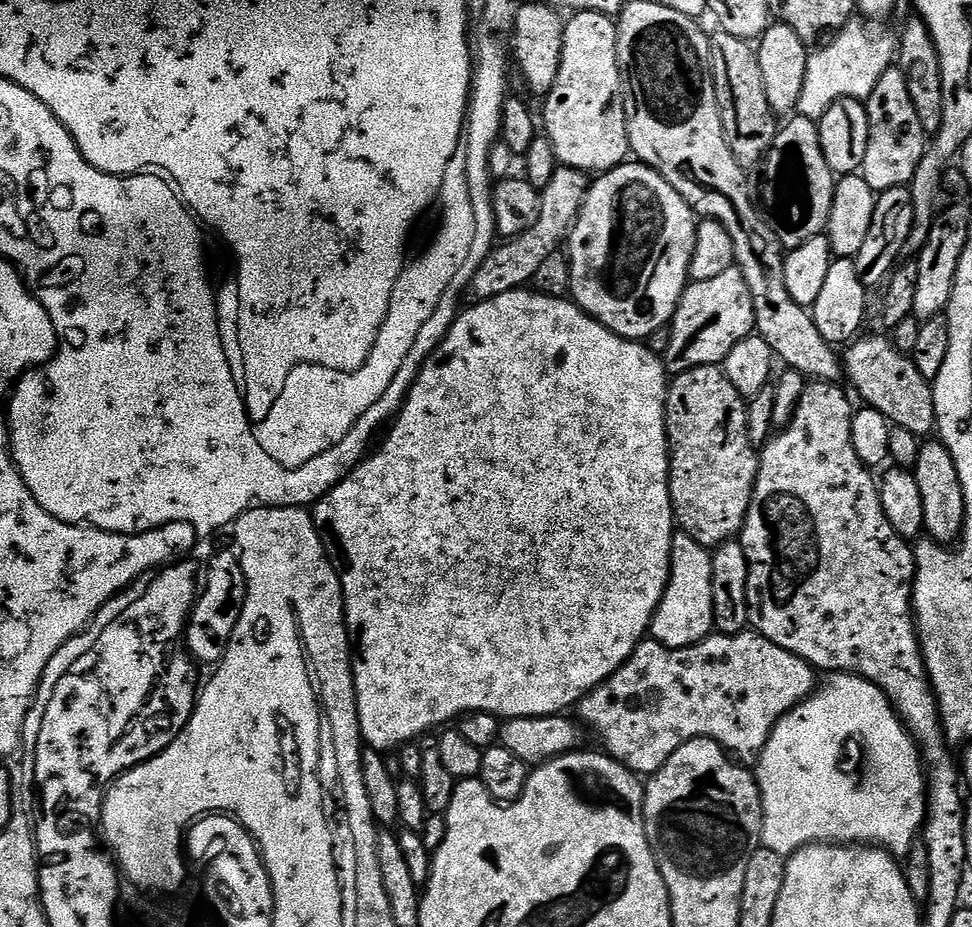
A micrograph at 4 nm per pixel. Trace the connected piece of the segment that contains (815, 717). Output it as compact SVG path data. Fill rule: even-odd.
M833 672L825 680L828 681L825 684L823 681L803 702L803 707L808 708L808 721L805 724L800 721L800 708L790 709L773 726L766 746L760 751L754 775L762 802L763 847L785 858L806 844L831 843L875 846L897 858L903 857L917 843L928 810L922 753L887 694L878 686L851 672ZM803 728L820 740L817 748L811 748L800 737Z

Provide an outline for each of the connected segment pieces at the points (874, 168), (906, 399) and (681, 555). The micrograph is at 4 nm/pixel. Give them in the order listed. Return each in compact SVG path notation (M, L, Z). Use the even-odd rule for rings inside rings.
M899 67L887 68L878 78L878 86L868 96L866 101L868 110L868 145L863 162L860 163L859 175L863 176L866 186L877 194L891 188L903 188L911 185L914 170L918 170L918 162L922 162L926 151L926 135L922 123L918 120L914 102L910 100L910 91L907 90L907 78Z
M887 335L863 336L853 339L847 345L848 353L843 353L846 380L848 376L857 394L864 399L863 403L881 412L889 425L910 430L910 434L921 438L931 437L936 428L936 415L930 381L918 374L918 366L914 366L911 355L897 350Z
M677 531L672 538L672 561L670 562L670 574L668 585L662 594L662 602L652 619L650 629L651 639L657 640L667 648L689 648L704 640L714 632L714 586L712 585L712 552L703 548L694 538L686 533Z

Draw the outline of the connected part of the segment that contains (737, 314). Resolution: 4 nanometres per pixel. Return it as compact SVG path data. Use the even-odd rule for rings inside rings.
M732 267L718 278L692 280L680 296L668 334L668 345L662 353L669 373L685 372L698 366L723 365L724 359L742 342L753 335L756 326L754 302L750 286L746 286L742 270Z

